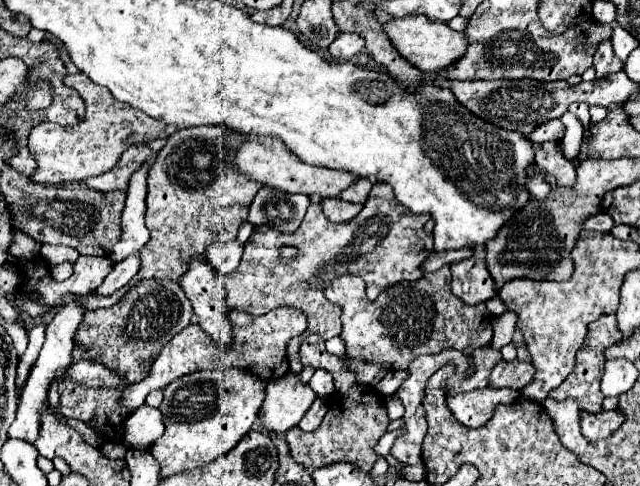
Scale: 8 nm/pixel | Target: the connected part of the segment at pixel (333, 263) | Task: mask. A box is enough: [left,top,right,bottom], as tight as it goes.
[215,183,433,373]

